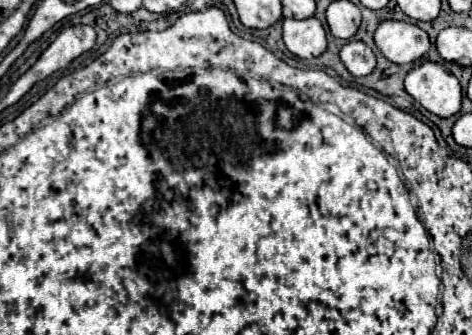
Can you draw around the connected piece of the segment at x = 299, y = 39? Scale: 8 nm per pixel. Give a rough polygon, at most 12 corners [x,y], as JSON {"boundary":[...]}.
{"boundary":[[315,17],[283,19],[283,41],[301,59],[327,49]]}

